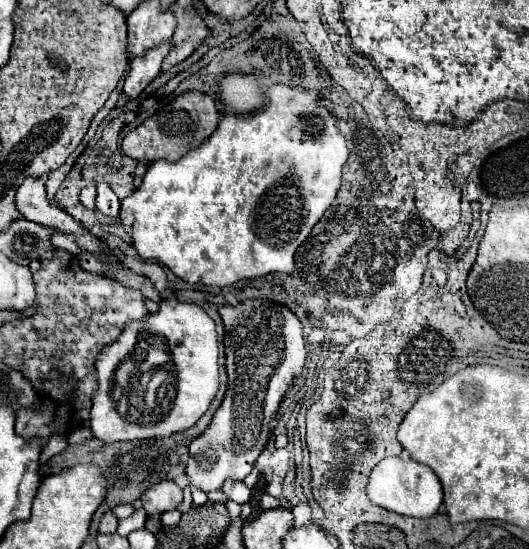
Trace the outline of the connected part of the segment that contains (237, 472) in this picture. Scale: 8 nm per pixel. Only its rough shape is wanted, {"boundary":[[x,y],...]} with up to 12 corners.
{"boundary":[[218,306],[228,390],[190,486],[244,480],[306,342],[286,306]]}

